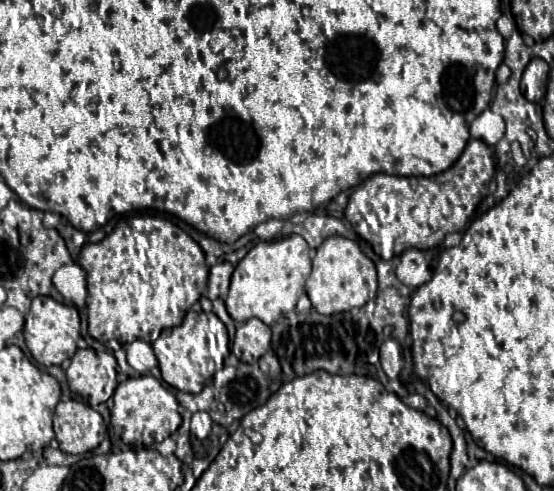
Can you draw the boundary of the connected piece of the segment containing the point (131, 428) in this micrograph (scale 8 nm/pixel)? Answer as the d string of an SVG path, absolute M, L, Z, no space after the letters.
M152 375L122 381L116 387L112 399L114 399L114 407L112 407L112 427L114 427L114 433L116 435L120 433L122 441L132 445L132 447L158 445L168 435L172 435L180 427L180 423L182 423L182 417L178 413L176 397L168 389L164 389Z

